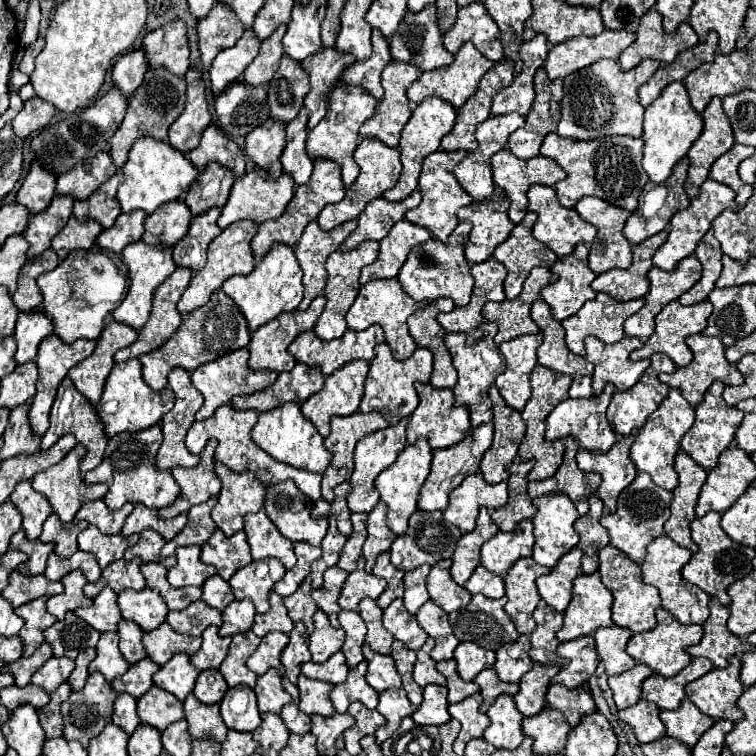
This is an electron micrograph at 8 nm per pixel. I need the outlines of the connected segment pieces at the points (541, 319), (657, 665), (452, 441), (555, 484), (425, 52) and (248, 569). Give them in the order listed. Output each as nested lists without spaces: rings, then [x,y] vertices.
[[[536,299],[532,303],[532,319],[536,321],[536,325],[540,327],[544,341],[538,347],[538,363],[552,369],[552,371],[560,371],[564,375],[570,377],[580,377],[580,375],[592,375],[594,373],[594,365],[588,363],[584,357],[574,355],[566,343],[564,343],[564,329],[560,325],[560,321],[556,321],[550,313],[550,307],[546,301]]]
[[[662,607],[656,611],[656,619],[658,619],[658,625],[652,631],[646,631],[646,633],[640,633],[640,635],[632,635],[626,651],[636,661],[648,665],[654,673],[664,675],[664,677],[674,677],[690,663],[692,657],[684,649],[690,647],[690,645],[696,645],[702,639],[702,625],[682,625],[680,621],[676,621]]]
[[[416,383],[414,389],[420,397],[420,405],[412,413],[406,429],[408,443],[414,443],[418,437],[426,437],[432,449],[440,449],[456,445],[460,439],[464,439],[466,431],[470,429],[468,409],[464,405],[454,405],[454,393],[450,389],[436,389],[430,383]]]
[[[568,437],[564,461],[558,467],[558,471],[548,479],[528,483],[528,493],[532,499],[542,497],[552,491],[566,493],[572,499],[572,503],[576,505],[580,515],[588,513],[588,497],[600,487],[602,479],[598,473],[584,473],[582,469],[578,469],[578,465],[576,465],[576,451],[578,449],[580,449],[578,441],[574,437]]]
[[[426,5],[426,7],[424,7],[422,11],[418,11],[418,13],[406,11],[406,13],[404,13],[404,19],[400,21],[396,33],[388,39],[388,43],[390,43],[392,59],[418,65],[420,71],[432,71],[432,69],[438,69],[438,67],[446,67],[446,65],[450,65],[452,59],[454,59],[454,57],[446,51],[446,47],[444,47],[444,43],[442,43],[442,33],[440,33],[438,23],[436,23],[436,7],[434,7],[434,5]]]
[[[276,559],[252,561],[232,575],[230,585],[236,599],[250,599],[258,613],[266,613],[270,609],[268,593],[272,591],[274,583],[284,577],[284,573],[286,567]]]

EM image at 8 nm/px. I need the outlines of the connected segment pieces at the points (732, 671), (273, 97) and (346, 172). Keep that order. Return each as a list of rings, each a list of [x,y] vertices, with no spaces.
[[[732,657],[732,663],[728,663],[724,669],[712,669],[700,679],[688,683],[686,695],[704,715],[738,723],[744,717],[736,707],[736,701],[744,691],[738,675],[740,659]]]
[[[282,55],[280,67],[268,85],[268,105],[272,119],[282,123],[292,121],[304,105],[308,87],[308,75],[304,73],[300,61]]]
[[[338,81],[336,87],[328,95],[326,117],[314,129],[310,129],[310,133],[308,133],[308,139],[306,139],[308,155],[336,161],[342,167],[342,181],[344,181],[346,187],[350,187],[354,183],[354,179],[358,177],[358,165],[352,159],[352,153],[358,147],[358,129],[360,129],[362,121],[372,117],[372,111],[376,109],[376,103],[378,101],[366,89],[362,89],[358,85],[346,85],[344,81]]]

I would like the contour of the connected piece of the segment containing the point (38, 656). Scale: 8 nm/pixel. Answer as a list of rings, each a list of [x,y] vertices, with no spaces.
[[[44,641],[30,657],[20,657],[18,661],[6,665],[6,669],[14,675],[18,687],[26,687],[30,683],[30,677],[52,657],[52,647]]]

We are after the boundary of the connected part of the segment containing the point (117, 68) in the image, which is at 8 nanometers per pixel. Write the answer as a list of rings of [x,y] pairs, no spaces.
[[[144,49],[122,55],[112,67],[114,87],[118,87],[126,97],[130,97],[140,87],[140,81],[144,79],[146,69],[148,69],[148,59]]]

